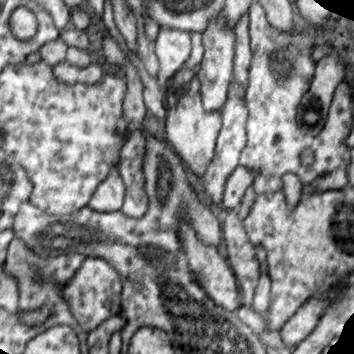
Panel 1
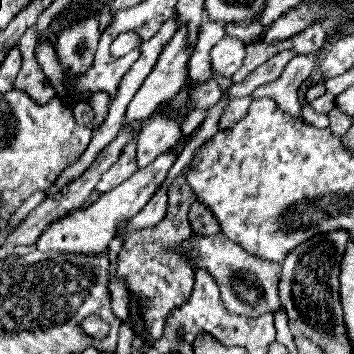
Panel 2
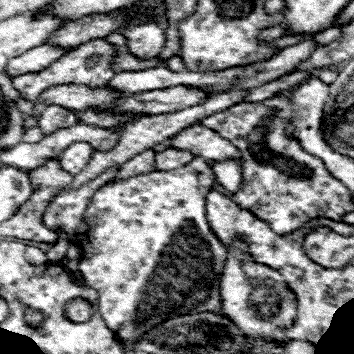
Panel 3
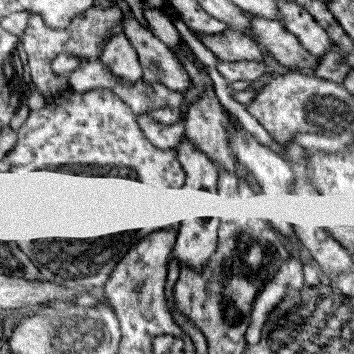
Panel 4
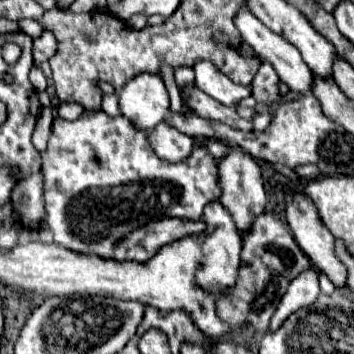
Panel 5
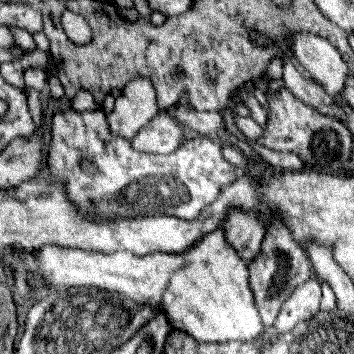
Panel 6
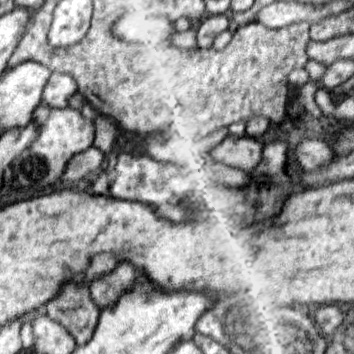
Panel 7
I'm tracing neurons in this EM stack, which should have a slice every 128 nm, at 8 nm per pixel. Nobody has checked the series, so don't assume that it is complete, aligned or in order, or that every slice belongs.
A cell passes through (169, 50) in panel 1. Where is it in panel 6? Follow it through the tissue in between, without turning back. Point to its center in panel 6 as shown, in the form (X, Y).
(135, 108)

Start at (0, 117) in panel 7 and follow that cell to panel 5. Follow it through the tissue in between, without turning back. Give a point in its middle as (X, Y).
(268, 7)

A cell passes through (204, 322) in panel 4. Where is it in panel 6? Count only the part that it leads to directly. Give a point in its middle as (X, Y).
(283, 266)

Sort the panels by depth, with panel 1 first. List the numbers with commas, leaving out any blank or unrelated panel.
1, 2, 3, 4, 5, 6, 7

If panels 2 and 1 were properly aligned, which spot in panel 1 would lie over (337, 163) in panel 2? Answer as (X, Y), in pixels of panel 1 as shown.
(26, 88)

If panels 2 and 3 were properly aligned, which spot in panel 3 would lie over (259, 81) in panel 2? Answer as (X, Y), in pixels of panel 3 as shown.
(69, 196)

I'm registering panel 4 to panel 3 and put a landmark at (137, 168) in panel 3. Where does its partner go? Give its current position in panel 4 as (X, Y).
(143, 113)

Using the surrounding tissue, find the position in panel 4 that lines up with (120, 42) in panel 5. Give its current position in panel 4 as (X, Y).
(91, 13)

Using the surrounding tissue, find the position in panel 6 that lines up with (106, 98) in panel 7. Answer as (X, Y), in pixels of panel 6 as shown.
(244, 77)

